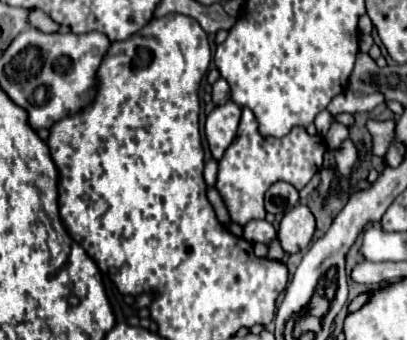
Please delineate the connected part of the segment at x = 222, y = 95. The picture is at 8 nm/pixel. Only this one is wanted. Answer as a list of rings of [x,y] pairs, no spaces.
[[[218,79],[218,81],[212,85],[212,101],[214,101],[214,105],[224,105],[228,99],[230,99],[228,83],[226,83],[224,79]]]

